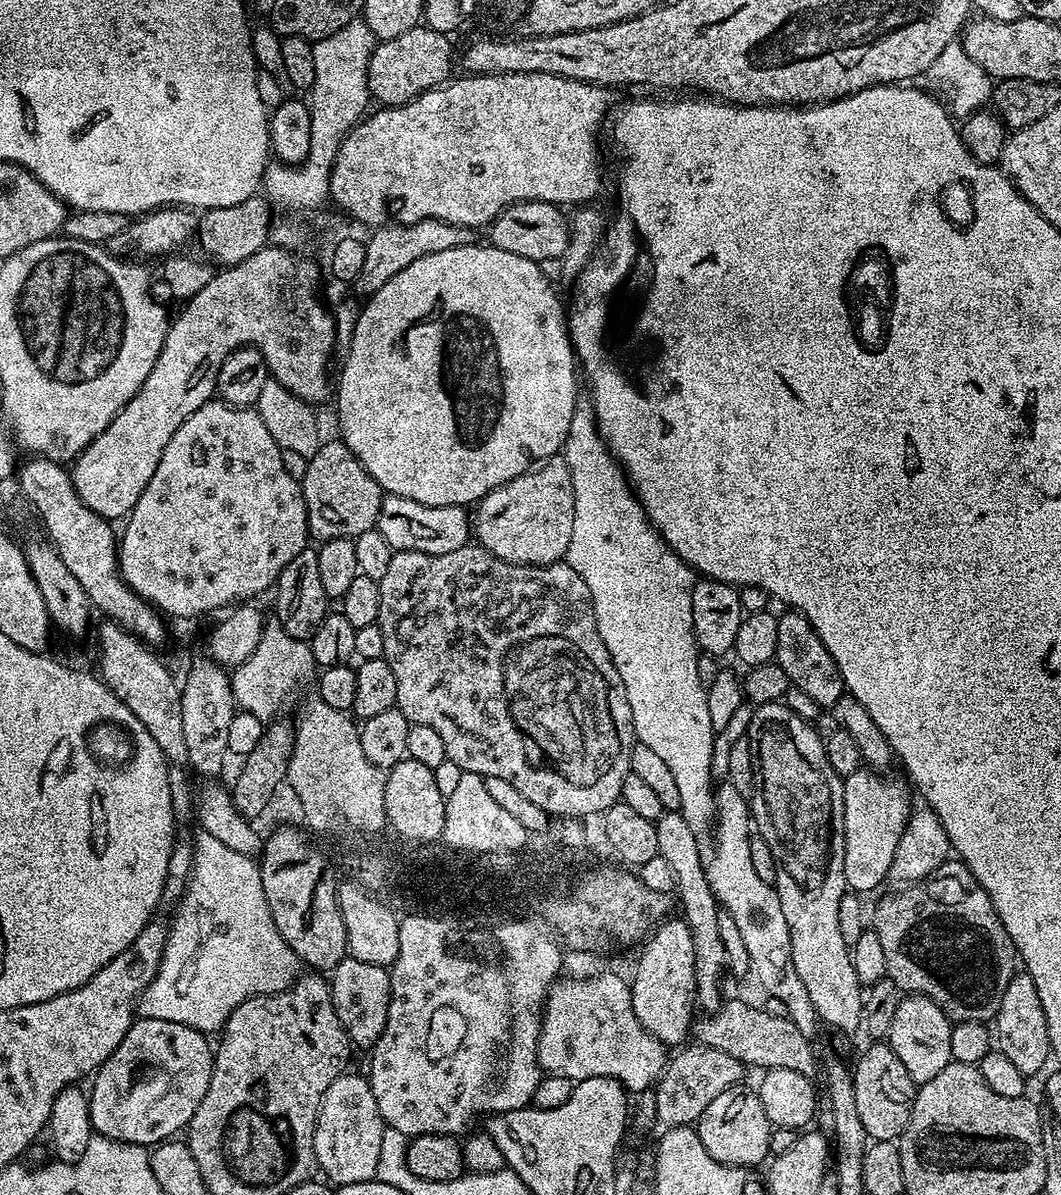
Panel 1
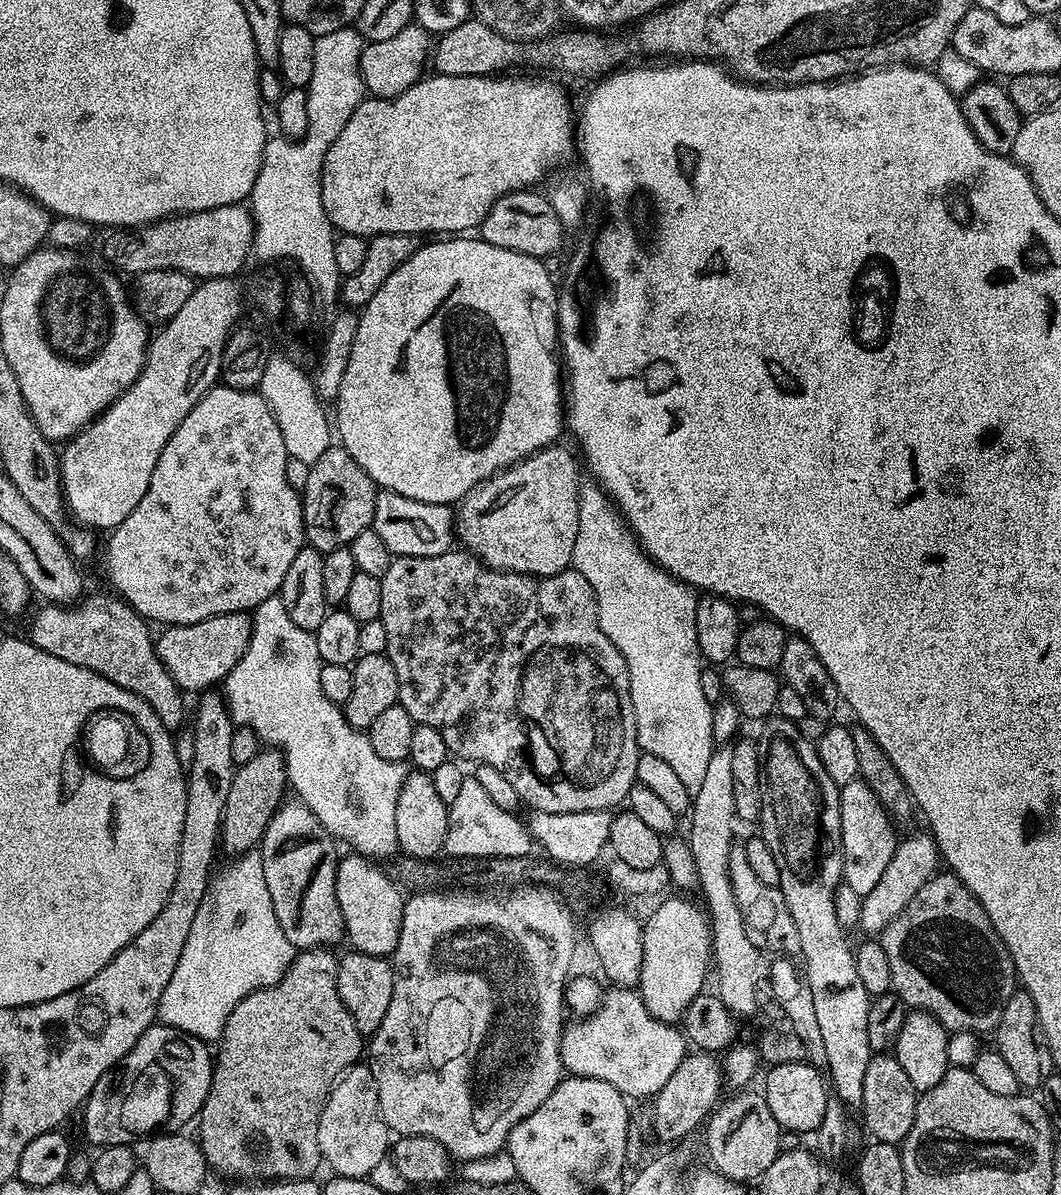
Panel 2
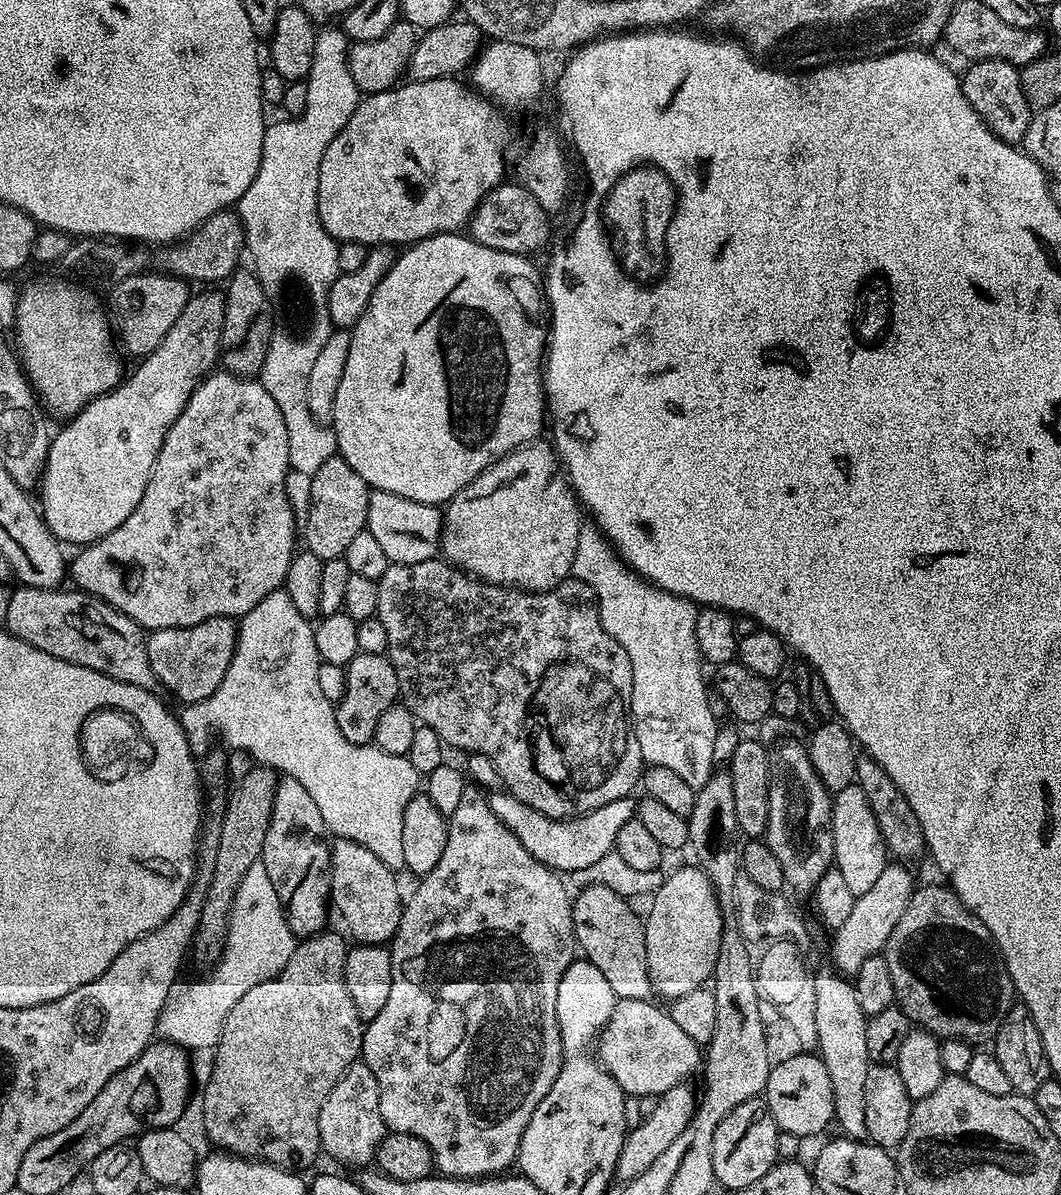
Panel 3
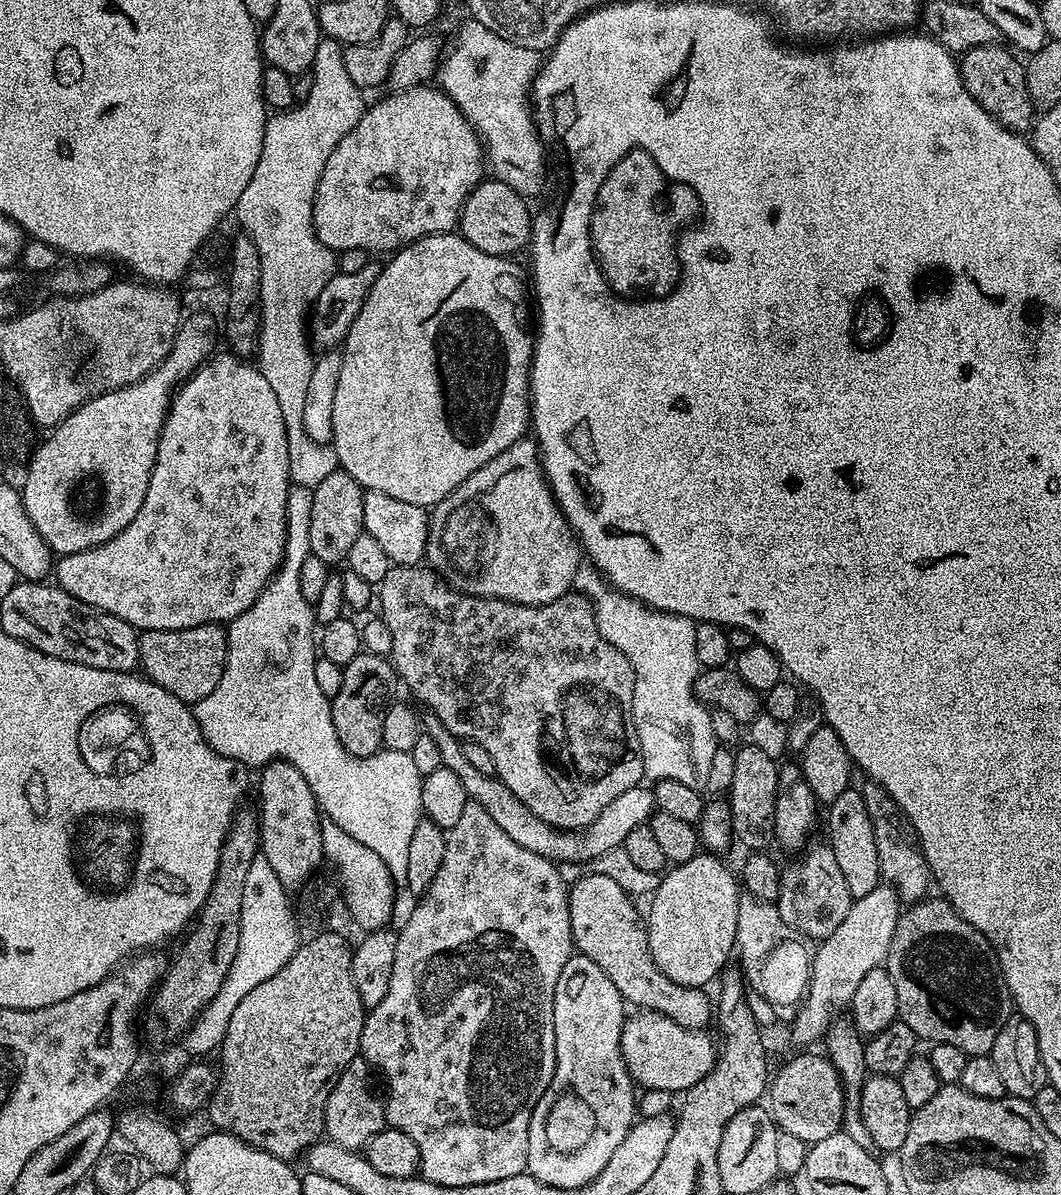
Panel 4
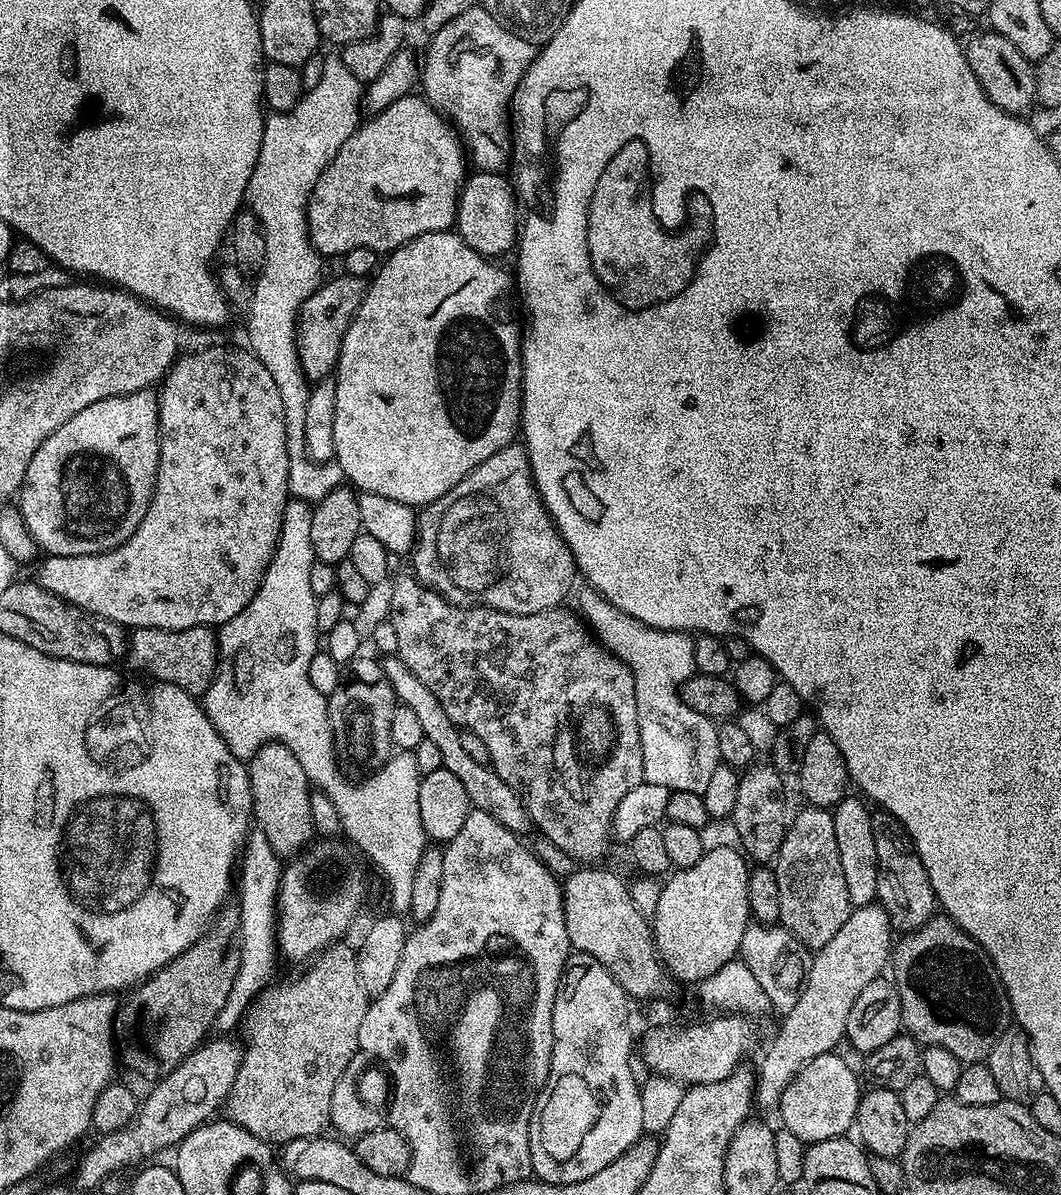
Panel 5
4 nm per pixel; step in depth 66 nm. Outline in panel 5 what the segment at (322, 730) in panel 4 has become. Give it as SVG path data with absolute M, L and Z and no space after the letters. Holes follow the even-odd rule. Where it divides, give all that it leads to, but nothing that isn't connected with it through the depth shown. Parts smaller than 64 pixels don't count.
M289 499L276 553L272 556L263 582L247 606L219 629L219 663L212 684L202 696L204 713L211 718L221 738L240 760L251 760L263 744L279 742L289 748L298 762L302 762L302 770L306 770L309 781L319 791L326 793L334 806L338 806L343 835L369 861L372 859L377 870L384 875L388 904L392 907L389 909L393 913L404 914L410 906L410 898L414 898L414 874L422 862L426 847L422 814L418 814L418 786L422 774L415 755L408 750L397 751L377 772L365 775L361 784L351 784L338 763L336 745L332 742L332 727L328 721L328 697L318 694L318 690L310 686L310 658L314 658L318 650L316 636L320 632L316 609L318 597L310 586L310 570L318 563L310 542L312 509L309 501Z

